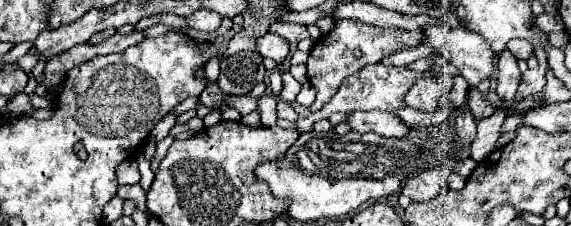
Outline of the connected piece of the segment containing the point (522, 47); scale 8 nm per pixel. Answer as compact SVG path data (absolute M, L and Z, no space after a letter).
M512 39L506 47L508 47L508 49L514 53L514 57L518 57L518 59L528 59L530 53L534 51L532 45L530 45L528 41L522 41L522 39Z

